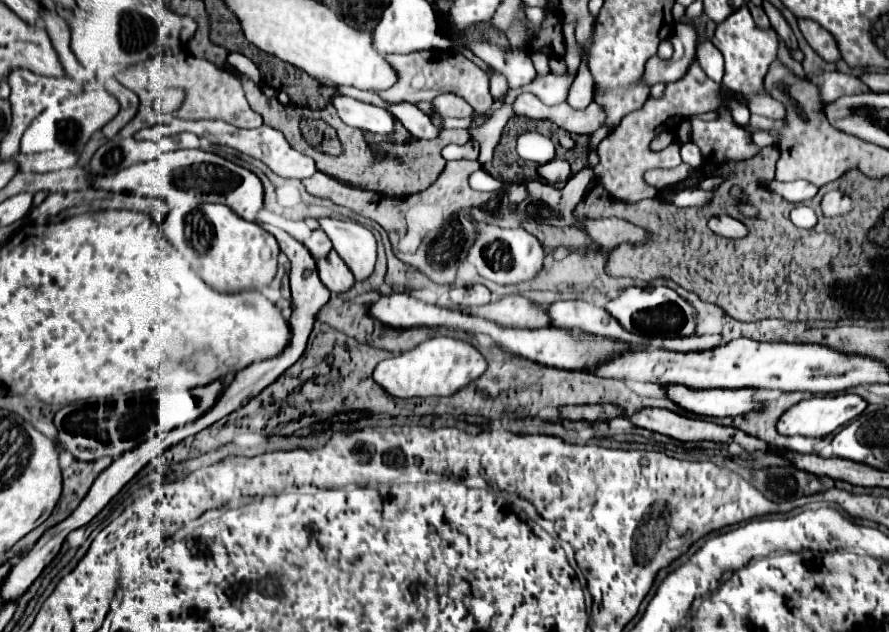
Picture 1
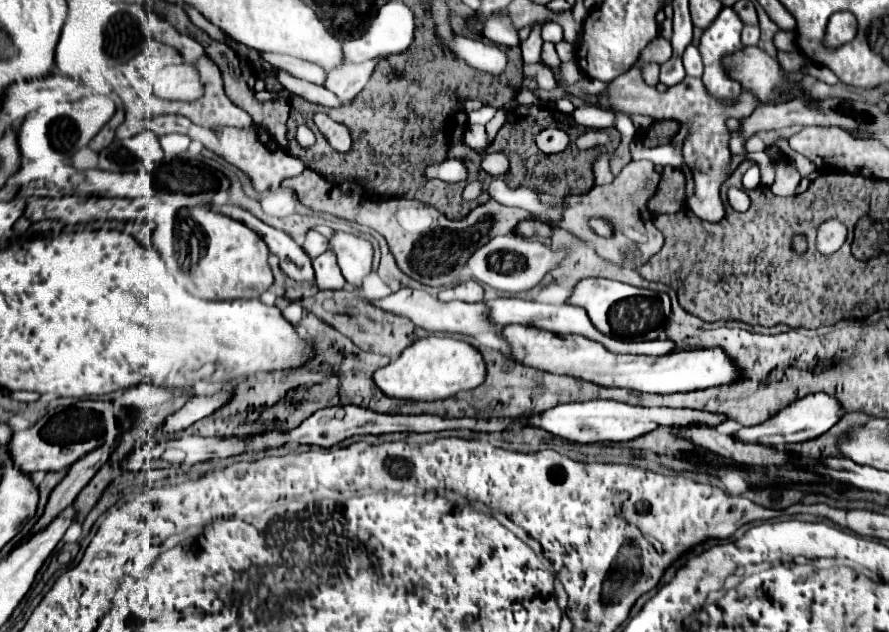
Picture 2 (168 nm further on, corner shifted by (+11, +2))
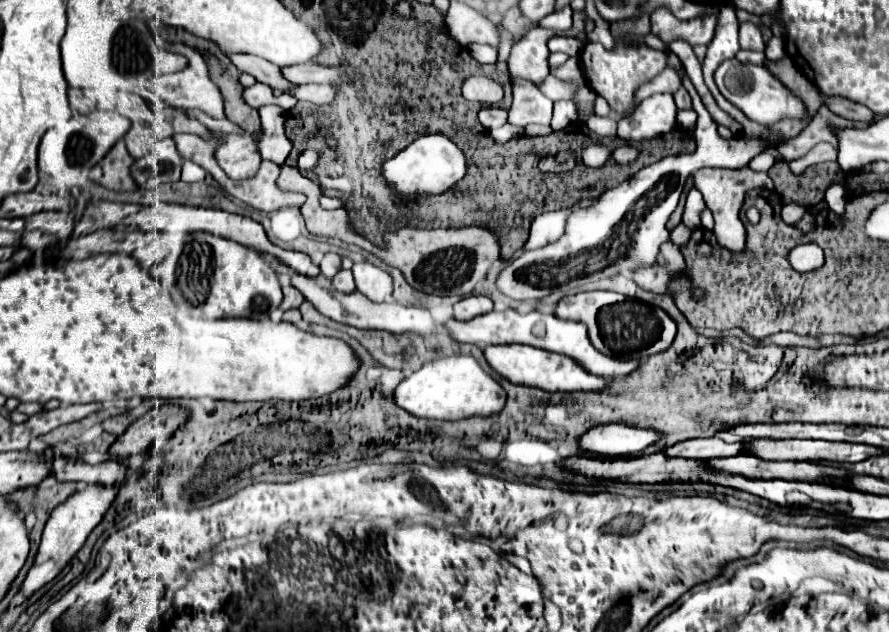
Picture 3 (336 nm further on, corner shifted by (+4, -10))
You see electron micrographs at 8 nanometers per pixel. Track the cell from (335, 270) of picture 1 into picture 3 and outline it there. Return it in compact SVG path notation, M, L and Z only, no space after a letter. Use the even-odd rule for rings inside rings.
M341 270L335 278L333 278L333 286L341 292L353 292L355 290L355 280L353 280L353 272L351 270Z

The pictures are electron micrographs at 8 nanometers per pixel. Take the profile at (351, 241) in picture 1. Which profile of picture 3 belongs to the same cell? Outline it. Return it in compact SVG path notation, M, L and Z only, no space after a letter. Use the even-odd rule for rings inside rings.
M357 262L353 264L353 274L357 290L365 294L369 300L385 302L393 294L393 280L385 270L369 262Z

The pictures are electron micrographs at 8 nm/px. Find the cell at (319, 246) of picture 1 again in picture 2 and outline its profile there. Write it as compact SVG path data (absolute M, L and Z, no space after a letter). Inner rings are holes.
M310 230L310 232L306 234L306 240L304 240L302 248L304 248L304 252L306 252L310 258L316 258L316 256L320 256L322 252L328 250L328 240L326 240L322 234Z

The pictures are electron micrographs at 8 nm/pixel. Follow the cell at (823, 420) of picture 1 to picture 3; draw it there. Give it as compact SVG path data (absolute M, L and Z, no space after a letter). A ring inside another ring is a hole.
M719 436L713 438L695 438L687 442L673 444L661 450L669 458L687 458L687 460L709 460L709 458L727 458L743 452L741 442L727 442Z

